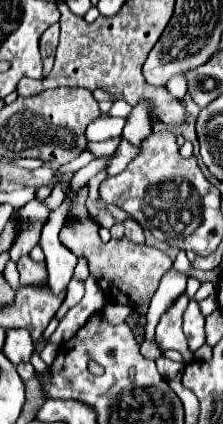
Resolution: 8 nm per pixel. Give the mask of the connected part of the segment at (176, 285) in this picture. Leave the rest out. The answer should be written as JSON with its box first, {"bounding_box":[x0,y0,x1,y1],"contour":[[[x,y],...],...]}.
{"bounding_box":[145,270,185,340],"contour":[[[169,270],[163,278],[161,284],[155,292],[155,296],[151,298],[150,306],[147,312],[147,324],[145,327],[145,338],[152,340],[152,326],[156,326],[160,317],[164,312],[169,310],[175,300],[185,292],[185,276],[181,276],[179,272]]]}

